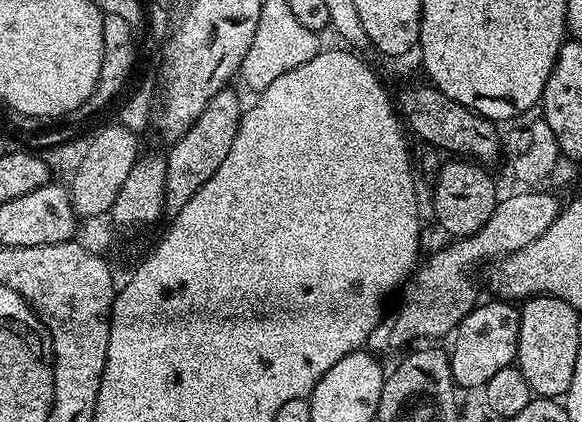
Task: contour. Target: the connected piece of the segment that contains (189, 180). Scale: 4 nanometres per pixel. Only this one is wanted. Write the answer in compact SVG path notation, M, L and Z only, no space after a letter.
M231 88L221 89L217 92L217 96L213 96L213 100L209 100L205 112L197 116L189 132L182 134L176 142L170 143L168 150L171 151L166 151L165 154L167 159L165 210L168 215L174 216L177 212L181 212L181 208L189 204L193 192L197 192L197 188L201 188L201 184L205 184L205 180L209 180L209 176L213 176L213 172L221 168L221 160L229 156L233 136L237 136L240 117L238 96L231 91Z

